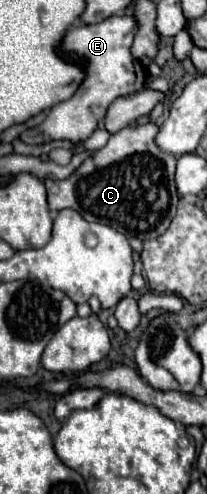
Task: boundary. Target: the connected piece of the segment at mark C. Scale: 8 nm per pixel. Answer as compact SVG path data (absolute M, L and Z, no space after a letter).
M152 122L126 126L112 134L102 150L88 156L72 176L64 180L46 180L50 210L72 208L88 222L108 224L140 240L160 236L176 214L178 192L174 184L176 158L156 146L156 132L158 126Z

